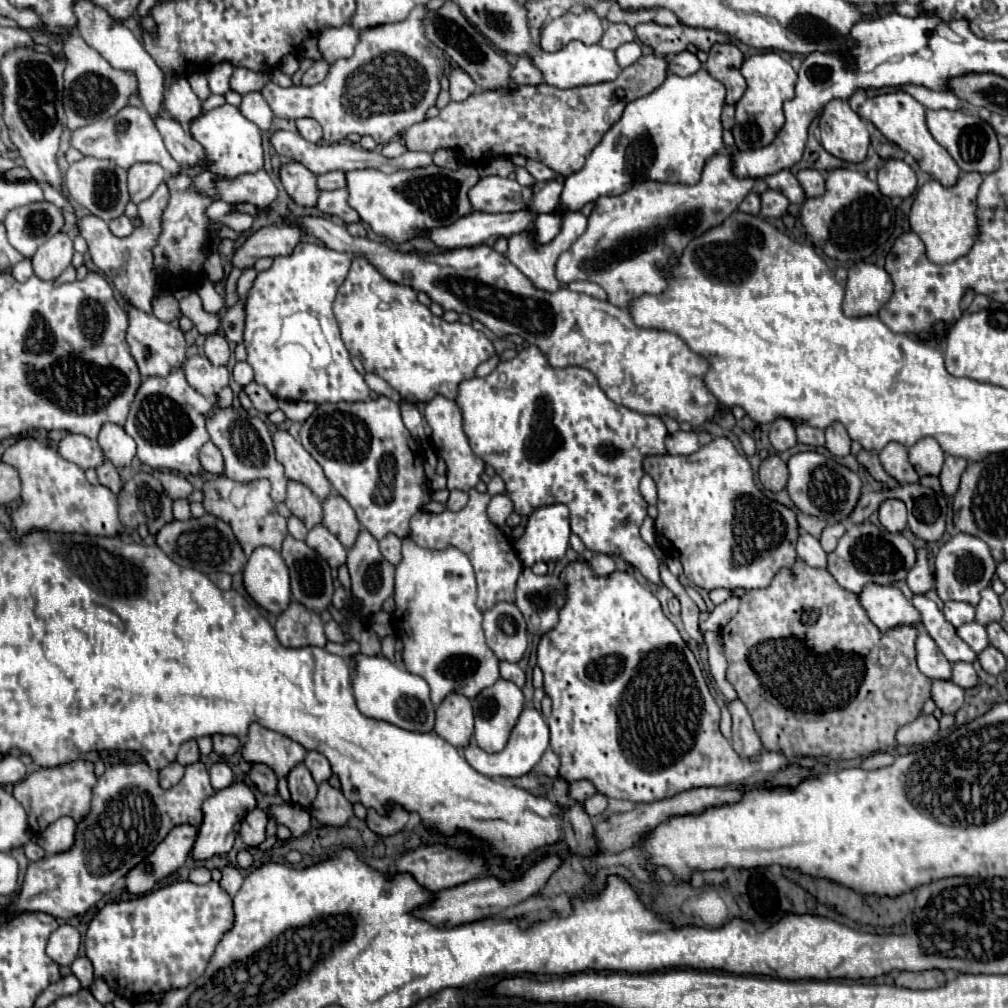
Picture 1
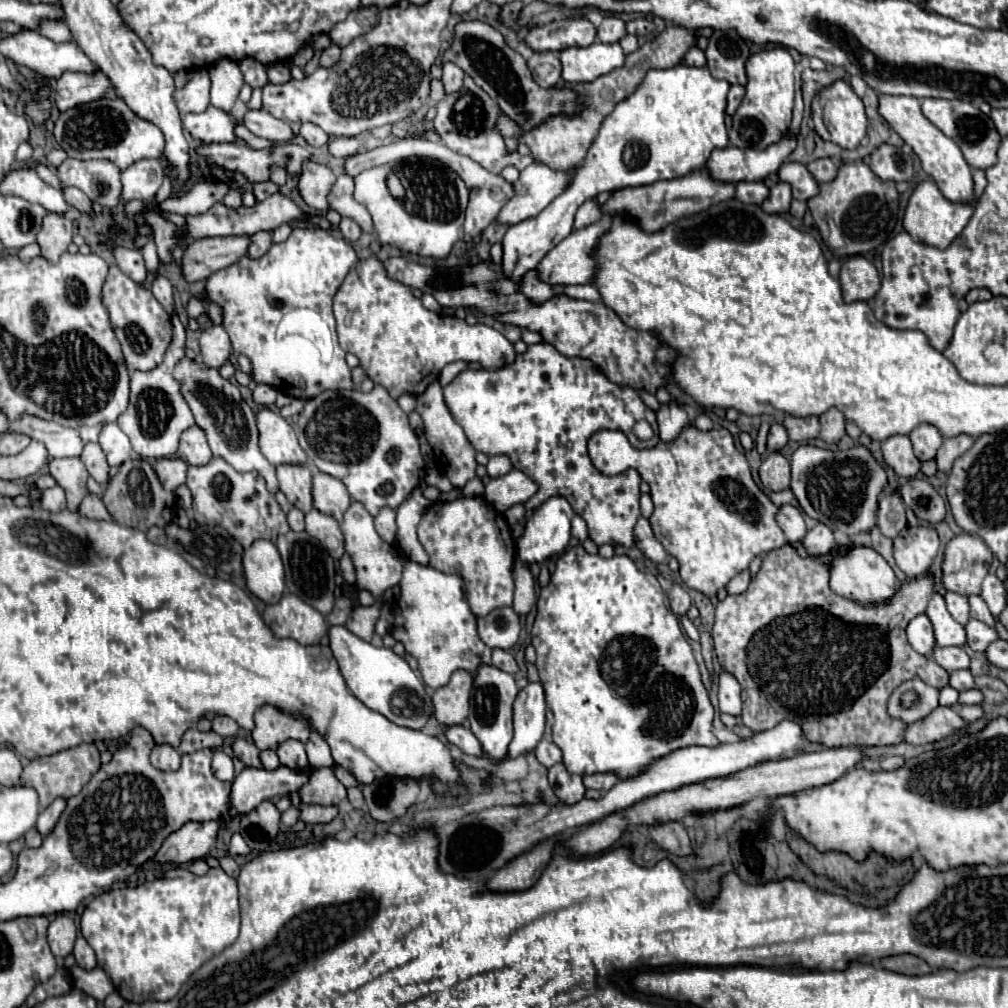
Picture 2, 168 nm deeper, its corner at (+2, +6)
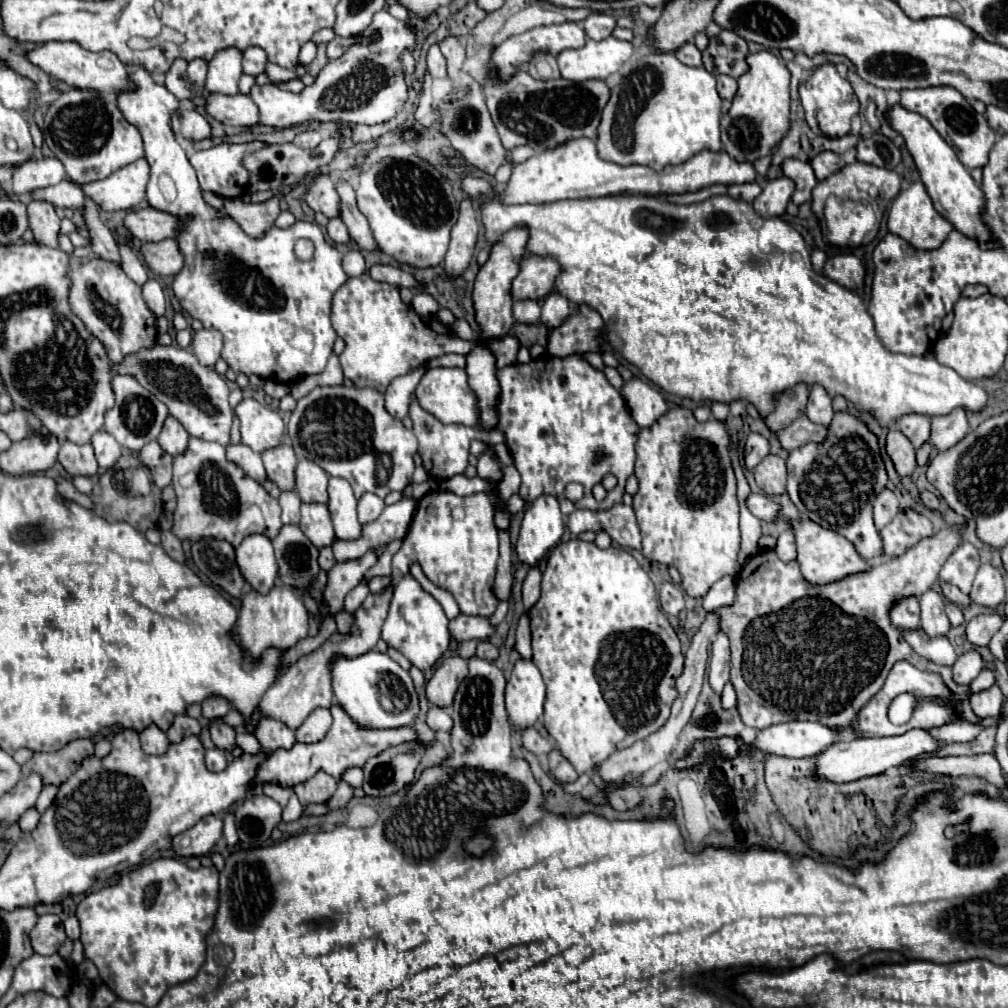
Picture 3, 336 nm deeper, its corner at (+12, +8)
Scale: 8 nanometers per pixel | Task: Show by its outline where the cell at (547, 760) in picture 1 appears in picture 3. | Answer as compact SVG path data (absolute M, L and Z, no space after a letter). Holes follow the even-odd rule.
M528 728L522 732L522 744L528 752L544 758L554 750L554 744L548 738L542 738L534 728Z

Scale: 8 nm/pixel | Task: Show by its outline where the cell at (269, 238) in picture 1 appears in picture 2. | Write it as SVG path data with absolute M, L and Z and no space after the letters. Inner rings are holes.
M246 236L192 240L182 254L182 278L186 282L206 280L212 272L240 260L248 252L248 244Z

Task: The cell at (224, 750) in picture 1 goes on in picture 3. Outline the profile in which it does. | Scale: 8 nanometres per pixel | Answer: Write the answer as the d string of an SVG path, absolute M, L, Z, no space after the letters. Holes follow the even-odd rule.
M210 696L208 700L202 702L202 716L206 720L224 718L228 710L230 710L230 704L224 698L220 698L220 696Z

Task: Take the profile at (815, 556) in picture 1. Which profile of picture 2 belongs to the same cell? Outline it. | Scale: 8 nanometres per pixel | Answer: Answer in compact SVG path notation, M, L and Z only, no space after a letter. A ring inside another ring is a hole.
M782 504L776 514L776 522L786 534L788 542L800 542L806 534L806 524L802 518L802 512L790 504Z

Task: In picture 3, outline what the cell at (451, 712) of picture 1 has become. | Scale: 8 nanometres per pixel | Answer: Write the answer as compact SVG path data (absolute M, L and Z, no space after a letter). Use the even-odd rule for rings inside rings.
M448 656L426 684L428 702L438 708L452 706L458 684L466 674L468 674L466 660L460 656Z

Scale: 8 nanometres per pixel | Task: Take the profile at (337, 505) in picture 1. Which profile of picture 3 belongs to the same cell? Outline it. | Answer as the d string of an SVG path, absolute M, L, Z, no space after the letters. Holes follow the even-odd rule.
M298 460L296 466L296 492L302 502L328 502L328 474L312 460Z

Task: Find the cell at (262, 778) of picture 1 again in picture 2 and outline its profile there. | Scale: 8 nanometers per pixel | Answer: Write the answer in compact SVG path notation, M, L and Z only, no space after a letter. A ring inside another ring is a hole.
M234 738L232 752L234 752L236 758L240 758L246 766L262 768L262 764L260 764L260 750L254 746L254 742L244 740L244 738Z

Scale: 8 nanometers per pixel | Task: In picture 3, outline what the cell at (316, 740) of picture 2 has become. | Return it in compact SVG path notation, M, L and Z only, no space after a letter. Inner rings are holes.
M316 708L306 718L306 722L296 730L296 740L302 742L302 744L320 742L326 736L326 732L328 732L330 726L332 726L332 714L330 714L330 710Z

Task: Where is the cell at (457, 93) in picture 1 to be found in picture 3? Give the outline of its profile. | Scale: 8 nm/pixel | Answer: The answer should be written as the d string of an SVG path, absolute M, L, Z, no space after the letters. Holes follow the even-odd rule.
M430 46L428 50L428 70L432 78L446 78L446 64L438 46Z

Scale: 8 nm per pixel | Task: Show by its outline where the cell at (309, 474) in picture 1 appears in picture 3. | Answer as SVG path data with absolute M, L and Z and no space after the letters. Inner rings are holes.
M248 398L234 408L234 414L240 418L242 442L254 452L264 452L282 444L284 422L278 412Z

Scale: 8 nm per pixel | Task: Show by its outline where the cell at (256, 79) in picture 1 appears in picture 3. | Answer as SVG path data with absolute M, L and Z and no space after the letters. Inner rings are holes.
M246 48L244 50L244 60L242 60L242 70L244 74L258 76L264 72L266 66L266 52L262 48Z

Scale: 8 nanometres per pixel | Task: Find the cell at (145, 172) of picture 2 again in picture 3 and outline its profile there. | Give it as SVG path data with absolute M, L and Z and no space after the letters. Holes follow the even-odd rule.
M140 158L124 168L112 172L104 180L82 184L86 196L90 196L102 210L130 210L146 198L146 184L150 178L150 166L146 158Z

